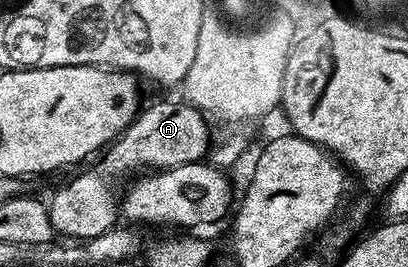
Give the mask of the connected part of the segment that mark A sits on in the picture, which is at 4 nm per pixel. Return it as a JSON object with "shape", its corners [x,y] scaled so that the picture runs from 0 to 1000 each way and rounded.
{"shape":[[[392,375],[385,390],[373,390],[360,404],[363,393],[336,431],[324,464],[297,494],[289,521],[275,528],[262,554],[252,558],[250,581],[233,603],[238,614],[228,629],[216,629],[208,644],[191,648],[179,674],[162,678],[130,727],[127,749],[120,745],[115,753],[123,831],[147,884],[152,876],[167,884],[157,891],[203,906],[208,899],[225,899],[240,876],[250,876],[260,861],[277,854],[289,824],[289,719],[282,719],[282,704],[301,659],[316,655],[314,663],[321,663],[346,637],[400,637],[404,629],[434,629],[449,614],[478,614],[498,603],[512,581],[512,453],[505,446],[502,427],[485,404],[458,382],[419,390],[412,375]]]}

